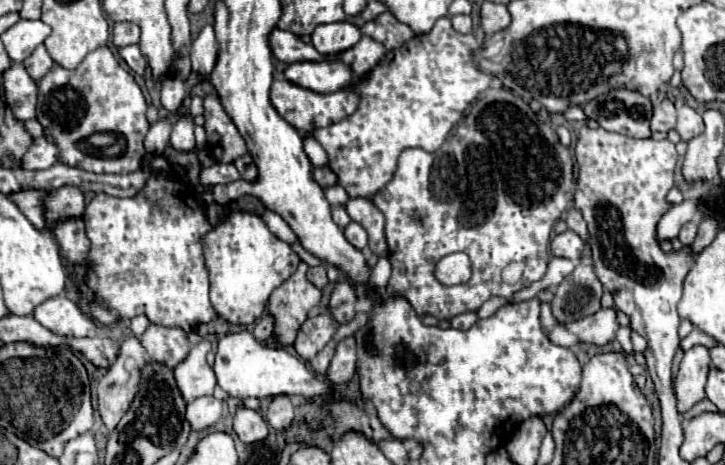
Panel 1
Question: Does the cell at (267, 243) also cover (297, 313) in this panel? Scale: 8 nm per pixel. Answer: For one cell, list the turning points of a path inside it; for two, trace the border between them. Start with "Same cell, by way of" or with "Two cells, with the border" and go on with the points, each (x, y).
Two cells, with the border (267, 313), (271, 293), (274, 293), (275, 289), (278, 289), (293, 275), (300, 261)

